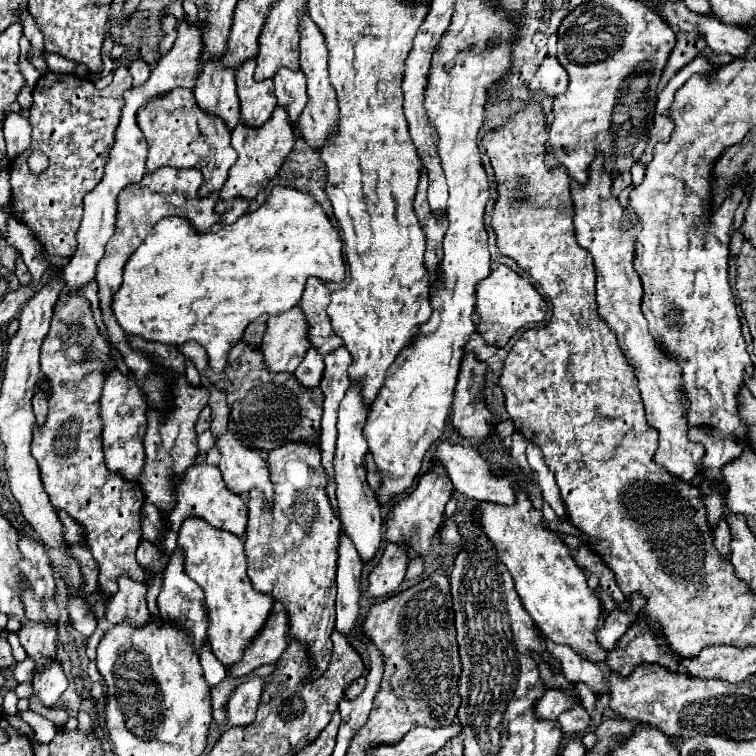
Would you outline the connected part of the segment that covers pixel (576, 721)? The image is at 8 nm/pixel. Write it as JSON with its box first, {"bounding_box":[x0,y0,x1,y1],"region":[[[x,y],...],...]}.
{"bounding_box":[557,708,591,736],"region":[[[573,708],[571,712],[565,712],[563,716],[559,716],[557,720],[561,722],[563,732],[569,736],[581,736],[591,726],[591,716],[587,714],[585,708]]]}

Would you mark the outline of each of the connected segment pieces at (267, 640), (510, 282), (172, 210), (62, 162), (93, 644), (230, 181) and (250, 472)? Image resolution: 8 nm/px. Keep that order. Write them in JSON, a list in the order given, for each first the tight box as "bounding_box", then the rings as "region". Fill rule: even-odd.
[{"bounding_box":[229,602,289,678],"region":[[[277,602],[273,606],[273,612],[263,632],[247,648],[247,652],[243,654],[243,660],[229,668],[229,674],[233,678],[241,678],[241,676],[251,674],[255,668],[263,664],[275,664],[279,656],[283,654],[283,650],[287,648],[287,630],[289,630],[287,610],[283,604]]]},{"bounding_box":[475,266,547,346],"region":[[[499,266],[497,270],[493,270],[485,280],[481,280],[477,284],[477,306],[475,306],[475,324],[477,324],[477,332],[483,336],[483,340],[487,344],[493,346],[505,346],[509,342],[509,338],[523,326],[527,324],[537,324],[543,322],[545,314],[547,314],[547,304],[541,298],[541,294],[533,288],[533,284],[515,274],[513,270],[509,270],[507,266]]]},{"bounding_box":[97,168,219,380],"region":[[[159,168],[153,174],[143,176],[143,180],[139,184],[131,184],[131,188],[123,190],[119,194],[117,200],[117,222],[115,222],[115,234],[111,236],[111,240],[107,242],[107,252],[103,256],[103,260],[97,266],[97,282],[99,282],[99,306],[101,306],[101,314],[103,314],[103,324],[107,328],[109,340],[111,344],[121,352],[125,364],[129,366],[129,370],[135,374],[137,380],[143,380],[147,374],[155,372],[157,366],[151,362],[151,358],[141,352],[135,350],[127,344],[127,334],[123,332],[123,328],[117,324],[113,310],[111,310],[111,302],[113,302],[113,294],[117,292],[117,288],[123,282],[123,266],[129,260],[129,256],[139,248],[139,244],[145,240],[145,236],[149,234],[149,230],[163,218],[167,216],[183,216],[185,220],[191,222],[191,226],[195,228],[195,232],[205,234],[209,232],[217,222],[219,222],[219,214],[213,212],[215,202],[217,202],[217,192],[213,192],[209,198],[199,200],[197,192],[203,184],[203,176],[197,170],[177,170],[177,168]]]},{"bounding_box":[11,64,131,256],"region":[[[121,64],[117,66],[113,74],[113,82],[103,90],[97,90],[93,82],[87,78],[79,78],[73,74],[55,74],[55,72],[47,72],[45,76],[41,76],[33,90],[35,104],[29,116],[29,122],[33,126],[33,142],[31,142],[31,148],[19,154],[11,164],[11,186],[13,186],[11,214],[31,228],[33,236],[43,244],[45,252],[51,256],[75,254],[75,248],[77,248],[75,234],[81,222],[81,200],[87,192],[91,192],[91,188],[95,188],[95,184],[99,184],[103,176],[105,158],[101,154],[105,154],[107,148],[111,148],[111,140],[119,124],[119,112],[123,108],[123,92],[129,88],[131,88],[131,74],[129,74],[129,68]],[[31,150],[39,150],[49,158],[49,168],[45,172],[33,174],[29,170],[27,158]]]},{"bounding_box":[86,627,104,660],"region":[[[97,627],[95,632],[87,639],[86,654],[90,660],[96,659],[96,652],[99,642],[103,638],[104,632]]]},{"bounding_box":[219,106,295,200],"region":[[[279,106],[275,108],[271,120],[263,124],[263,128],[239,128],[237,126],[233,130],[233,140],[231,140],[231,146],[237,152],[237,162],[229,168],[229,176],[223,188],[219,190],[219,198],[221,200],[233,200],[233,198],[253,200],[257,192],[265,188],[267,182],[277,176],[287,154],[293,150],[293,144],[295,144],[295,136],[293,136],[291,122],[287,120],[287,112],[283,112],[283,108]]]},{"bounding_box":[215,432,273,500],"region":[[[233,432],[221,434],[215,438],[215,444],[221,452],[219,470],[227,488],[239,496],[247,496],[251,488],[257,488],[265,492],[267,500],[271,500],[273,484],[269,480],[269,468],[259,454],[237,440]]]}]

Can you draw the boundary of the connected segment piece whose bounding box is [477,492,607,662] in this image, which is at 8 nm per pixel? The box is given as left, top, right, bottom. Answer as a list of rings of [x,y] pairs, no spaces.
[[[517,492],[517,502],[513,506],[483,502],[477,508],[477,518],[479,518],[479,524],[481,524],[483,532],[487,534],[487,538],[497,546],[499,560],[509,568],[509,572],[515,580],[517,594],[521,596],[525,610],[531,614],[531,618],[535,620],[535,624],[543,632],[543,636],[555,644],[565,644],[565,646],[573,648],[585,660],[605,662],[607,650],[603,650],[597,642],[597,632],[603,622],[603,606],[597,598],[597,592],[587,586],[585,572],[575,564],[575,560],[571,558],[569,548],[563,544],[563,540],[555,532],[551,532],[543,526],[543,514],[531,506],[529,496],[525,492]]]

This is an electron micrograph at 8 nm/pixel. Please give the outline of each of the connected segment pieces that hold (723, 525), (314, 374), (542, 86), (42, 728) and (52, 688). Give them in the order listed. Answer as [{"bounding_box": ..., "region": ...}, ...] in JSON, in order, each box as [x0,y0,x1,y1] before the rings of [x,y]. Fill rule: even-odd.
[{"bounding_box":[715,518,731,560],"region":[[[725,518],[719,520],[719,528],[715,530],[715,548],[719,550],[721,558],[723,560],[729,560],[731,558],[731,548],[729,548],[729,542],[731,542],[731,536],[729,536],[729,528],[727,528],[727,522]]]},{"bounding_box":[293,350,323,388],"region":[[[307,350],[303,362],[297,366],[297,370],[293,372],[295,378],[299,380],[301,386],[305,388],[315,388],[321,382],[323,376],[323,356],[319,356],[319,352],[311,352]]]},{"bounding_box":[529,56,567,98],"region":[[[547,56],[543,60],[541,68],[529,82],[529,90],[531,92],[539,90],[539,92],[547,94],[549,98],[555,98],[567,90],[567,72],[561,68],[561,64],[557,62],[555,56]]]},{"bounding_box":[29,714,57,744],"region":[[[33,714],[33,718],[29,720],[29,724],[35,730],[35,738],[43,744],[49,744],[49,740],[53,738],[53,734],[57,732],[57,728],[49,720],[45,720],[43,716],[39,716],[39,714]]]},{"bounding_box":[33,660,67,706],"region":[[[57,660],[47,664],[43,672],[39,672],[33,678],[33,688],[35,688],[35,694],[45,702],[45,706],[55,706],[67,688],[67,676],[61,664]]]}]

